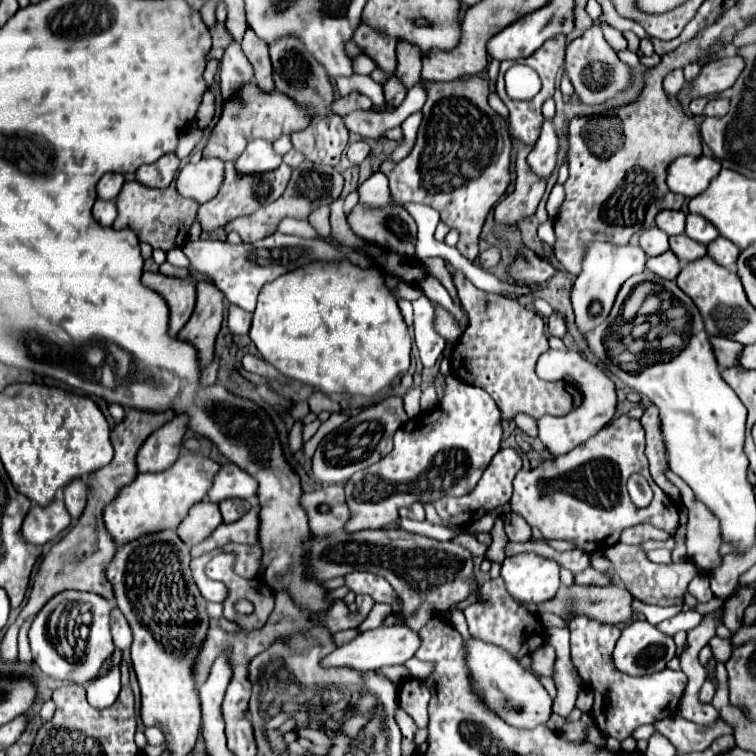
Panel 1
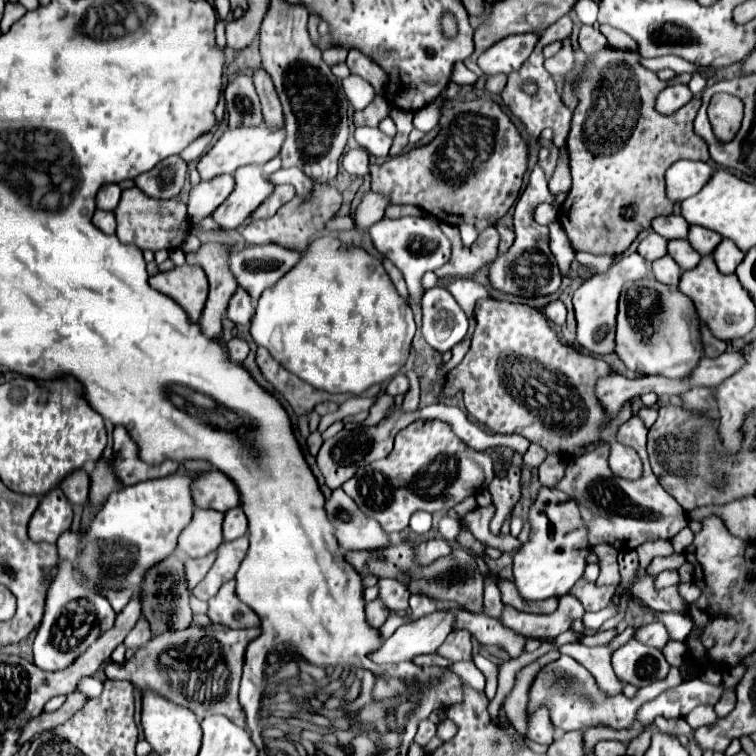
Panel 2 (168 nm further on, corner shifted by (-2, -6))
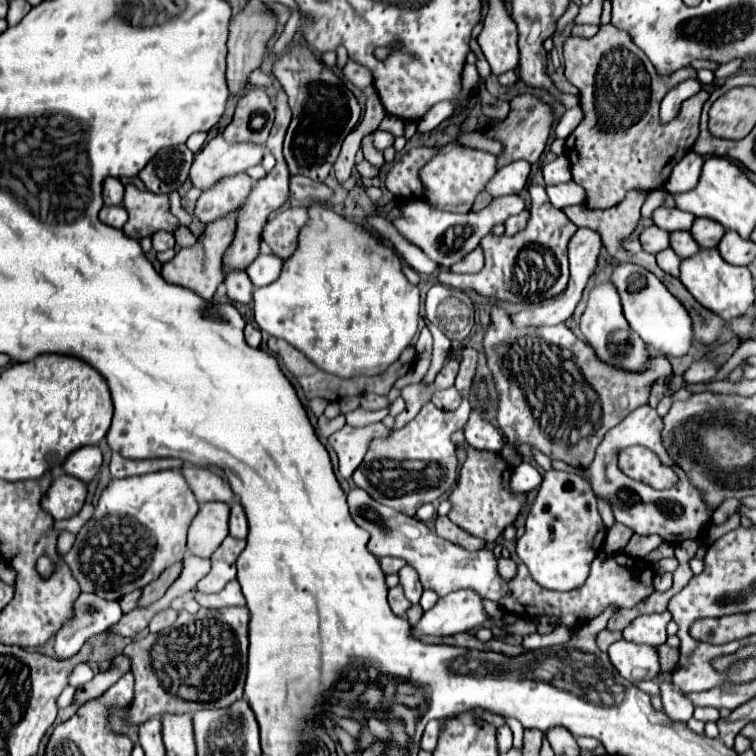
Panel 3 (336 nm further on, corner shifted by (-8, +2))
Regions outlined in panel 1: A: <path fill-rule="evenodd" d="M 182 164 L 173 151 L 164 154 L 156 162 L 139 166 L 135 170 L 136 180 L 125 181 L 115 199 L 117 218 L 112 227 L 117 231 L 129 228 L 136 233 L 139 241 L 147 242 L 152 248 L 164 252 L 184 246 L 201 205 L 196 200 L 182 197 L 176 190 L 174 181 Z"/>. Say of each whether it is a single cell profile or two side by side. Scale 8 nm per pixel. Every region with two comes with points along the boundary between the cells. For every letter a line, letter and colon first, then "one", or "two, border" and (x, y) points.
A: two, border (136, 181), (157, 188), (173, 184)

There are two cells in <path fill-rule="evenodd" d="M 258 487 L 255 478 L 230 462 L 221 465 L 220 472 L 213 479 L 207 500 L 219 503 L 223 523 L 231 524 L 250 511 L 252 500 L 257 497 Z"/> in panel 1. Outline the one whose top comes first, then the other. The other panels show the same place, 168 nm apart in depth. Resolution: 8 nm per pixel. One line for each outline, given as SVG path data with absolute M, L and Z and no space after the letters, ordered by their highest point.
M237 464L221 465L220 472L213 479L207 500L220 503L228 498L254 500L258 493L258 482Z
M228 498L221 500L219 510L223 519L223 523L231 524L240 520L247 512L250 511L252 500L244 500L240 498Z

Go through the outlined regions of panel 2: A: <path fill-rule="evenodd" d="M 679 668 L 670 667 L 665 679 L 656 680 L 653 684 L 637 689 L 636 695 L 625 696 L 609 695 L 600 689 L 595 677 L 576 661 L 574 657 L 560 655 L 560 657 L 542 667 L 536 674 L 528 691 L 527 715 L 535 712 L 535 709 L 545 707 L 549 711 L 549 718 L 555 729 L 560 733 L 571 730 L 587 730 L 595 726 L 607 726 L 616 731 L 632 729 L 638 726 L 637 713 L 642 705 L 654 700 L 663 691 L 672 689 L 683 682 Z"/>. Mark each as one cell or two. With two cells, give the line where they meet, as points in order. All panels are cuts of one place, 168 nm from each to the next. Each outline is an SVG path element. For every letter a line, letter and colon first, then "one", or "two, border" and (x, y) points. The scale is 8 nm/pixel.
A: one

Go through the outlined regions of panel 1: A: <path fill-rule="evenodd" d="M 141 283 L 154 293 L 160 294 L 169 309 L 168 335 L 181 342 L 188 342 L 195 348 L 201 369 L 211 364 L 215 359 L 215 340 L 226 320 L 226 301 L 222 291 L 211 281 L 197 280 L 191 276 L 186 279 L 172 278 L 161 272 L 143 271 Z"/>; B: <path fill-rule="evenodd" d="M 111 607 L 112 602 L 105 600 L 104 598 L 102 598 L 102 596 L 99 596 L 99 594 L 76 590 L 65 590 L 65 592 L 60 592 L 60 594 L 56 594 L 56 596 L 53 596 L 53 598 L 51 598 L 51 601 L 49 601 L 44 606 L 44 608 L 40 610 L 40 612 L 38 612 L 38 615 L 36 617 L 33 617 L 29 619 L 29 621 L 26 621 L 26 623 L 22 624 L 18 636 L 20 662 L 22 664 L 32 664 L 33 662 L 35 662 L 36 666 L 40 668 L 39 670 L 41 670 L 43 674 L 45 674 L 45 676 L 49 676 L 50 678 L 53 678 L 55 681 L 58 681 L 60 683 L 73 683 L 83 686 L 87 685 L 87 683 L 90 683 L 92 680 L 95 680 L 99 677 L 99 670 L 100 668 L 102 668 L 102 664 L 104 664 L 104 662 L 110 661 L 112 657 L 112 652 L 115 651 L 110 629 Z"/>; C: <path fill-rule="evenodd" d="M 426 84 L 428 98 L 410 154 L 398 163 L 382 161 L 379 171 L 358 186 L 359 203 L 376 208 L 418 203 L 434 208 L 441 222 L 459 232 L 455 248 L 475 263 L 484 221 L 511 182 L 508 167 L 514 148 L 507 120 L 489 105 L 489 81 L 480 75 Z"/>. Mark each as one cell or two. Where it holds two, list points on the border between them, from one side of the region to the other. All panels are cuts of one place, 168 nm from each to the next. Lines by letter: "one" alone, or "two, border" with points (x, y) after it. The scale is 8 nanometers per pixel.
A: two, border (196, 282), (193, 310), (176, 336)
B: two, border (32, 618), (27, 632), (27, 640), (33, 661)
C: two, border (379, 171), (387, 178), (390, 197), (395, 204)

